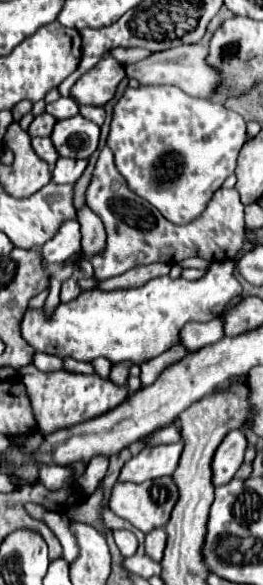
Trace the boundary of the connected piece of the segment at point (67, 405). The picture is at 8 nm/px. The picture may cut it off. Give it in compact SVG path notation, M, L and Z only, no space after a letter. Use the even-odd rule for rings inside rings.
M33 364L19 372L25 382L27 394L33 400L33 410L43 436L61 428L77 426L95 416L101 416L113 410L117 404L121 404L129 394L127 386L115 386L111 380L103 380L97 374L73 374L67 370L39 372Z

